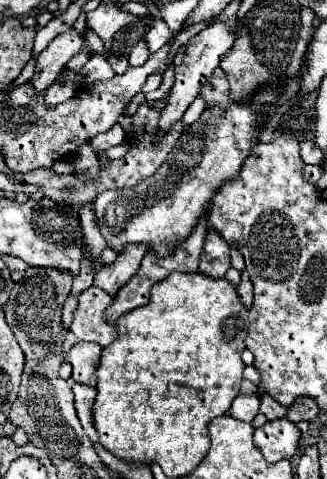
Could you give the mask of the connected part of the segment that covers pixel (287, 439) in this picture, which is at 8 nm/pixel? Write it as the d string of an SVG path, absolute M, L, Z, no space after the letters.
M289 419L267 421L263 427L255 429L255 445L269 463L281 459L291 459L299 451L301 431Z

